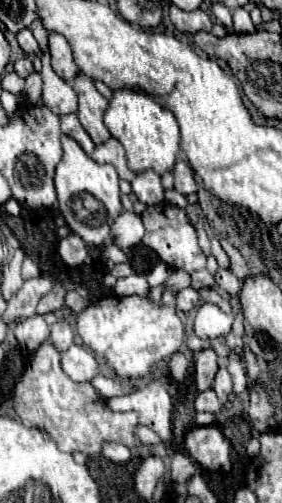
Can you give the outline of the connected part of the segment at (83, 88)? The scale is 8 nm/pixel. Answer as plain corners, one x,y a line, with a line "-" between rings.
83,72
77,74
77,78
71,82
71,88
79,96
77,116
79,116
81,126
87,130
87,134
91,136
95,146
107,142
107,138
111,138
111,134
103,124
103,112
109,102
97,92
97,88
93,86
93,80
87,78

